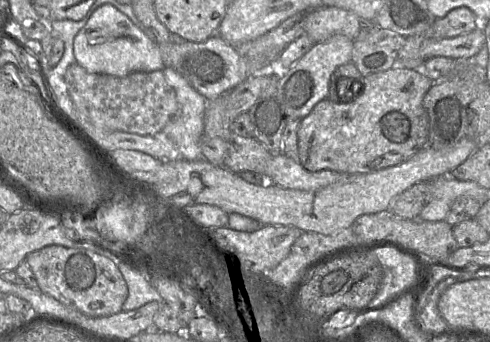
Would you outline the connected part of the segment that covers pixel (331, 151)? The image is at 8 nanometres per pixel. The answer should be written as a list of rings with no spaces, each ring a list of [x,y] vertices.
[[[394,66],[364,78],[364,90],[349,102],[337,103],[326,98],[300,120],[297,131],[297,160],[308,171],[330,170],[346,174],[368,173],[395,166],[427,146],[428,116],[423,99],[433,85],[421,69]]]

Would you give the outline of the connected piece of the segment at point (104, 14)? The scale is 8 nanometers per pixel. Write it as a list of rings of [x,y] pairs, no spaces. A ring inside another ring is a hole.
[[[111,4],[99,7],[73,41],[76,63],[89,73],[125,77],[134,72],[163,71],[159,44]]]

